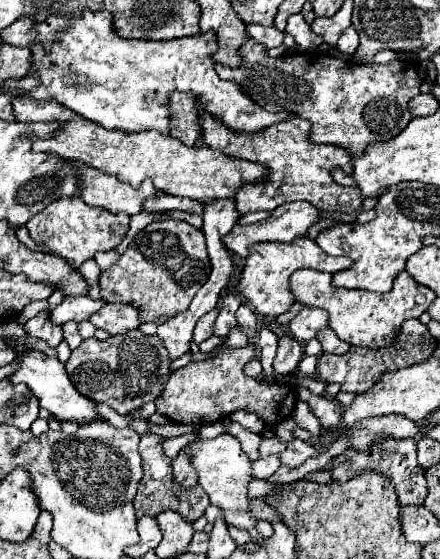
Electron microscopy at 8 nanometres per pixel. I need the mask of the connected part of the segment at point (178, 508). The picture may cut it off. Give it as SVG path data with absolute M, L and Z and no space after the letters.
M147 434L147 438L143 436L141 442L139 442L139 454L143 458L143 480L139 484L139 490L137 490L137 496L133 500L133 506L135 506L135 512L137 512L137 518L141 516L157 516L159 512L165 512L165 510L173 510L177 514L183 516L183 520L187 522L195 522L199 516L203 516L205 508L209 506L209 500L207 500L207 494L203 492L203 488L199 490L197 486L191 488L191 490L185 490L183 486L175 484L173 482L173 472L171 472L171 460L163 454L163 448L161 448L161 436L157 434Z

